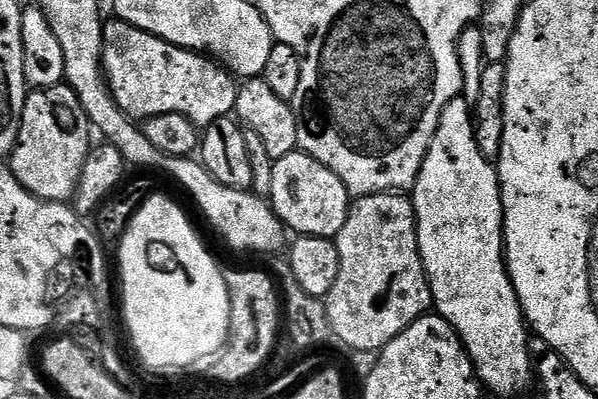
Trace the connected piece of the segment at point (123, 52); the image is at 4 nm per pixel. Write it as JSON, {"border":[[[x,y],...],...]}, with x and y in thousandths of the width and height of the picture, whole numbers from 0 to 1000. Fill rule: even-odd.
{"border":[[[201,53],[176,58],[172,83],[172,123],[169,133],[169,165],[176,170],[176,203],[189,251],[199,273],[224,303],[241,303],[261,288],[299,283],[313,293],[331,321],[341,323],[363,298],[378,296],[396,266],[396,233],[400,208],[385,180],[378,178],[368,158],[328,128],[314,128],[311,118],[294,118],[278,98],[259,93],[217,58]]]}

